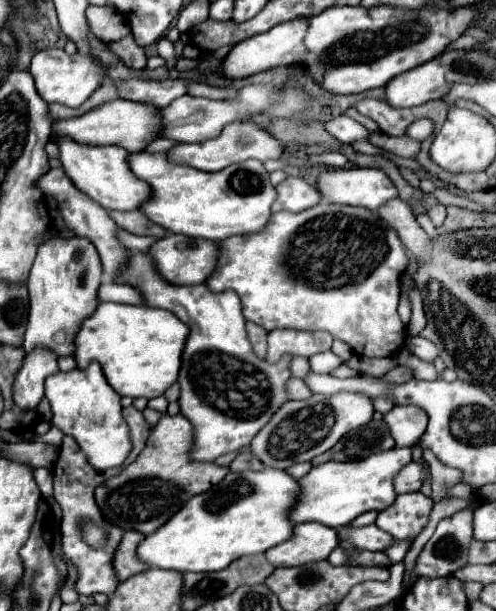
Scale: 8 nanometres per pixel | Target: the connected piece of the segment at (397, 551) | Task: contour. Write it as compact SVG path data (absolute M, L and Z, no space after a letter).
M393 539L393 545L389 545L389 549L385 549L383 553L391 559L391 563L401 563L405 553L407 553L407 549L411 547L411 543L413 543L413 539L405 539L405 541Z

